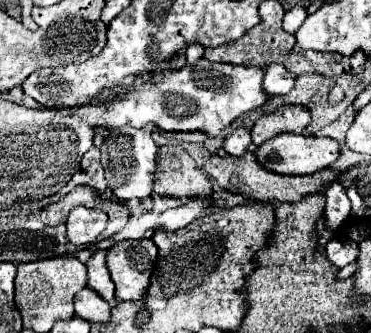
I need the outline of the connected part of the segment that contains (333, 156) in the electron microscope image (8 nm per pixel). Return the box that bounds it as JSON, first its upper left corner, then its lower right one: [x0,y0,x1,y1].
[255,134,341,174]

